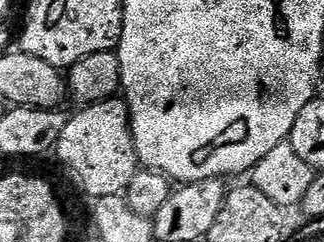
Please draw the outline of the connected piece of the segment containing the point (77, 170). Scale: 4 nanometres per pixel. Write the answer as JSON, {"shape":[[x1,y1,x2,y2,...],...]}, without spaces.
{"shape":[[115,97,105,99,99,103,91,103,81,108,79,115,71,114,64,126,64,131,60,134,60,139,56,146,58,159,78,178,78,183,91,195,91,200,98,200,102,197,112,197,122,195,129,189,129,183,140,170,136,145,134,144,134,134,130,128,130,108,126,105,125,98]]}

